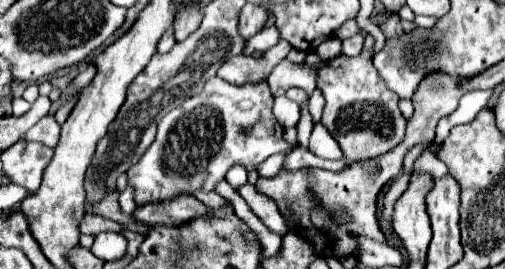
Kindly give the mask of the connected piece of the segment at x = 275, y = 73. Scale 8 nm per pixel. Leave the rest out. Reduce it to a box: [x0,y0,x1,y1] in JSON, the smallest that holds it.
[267,59,315,97]

